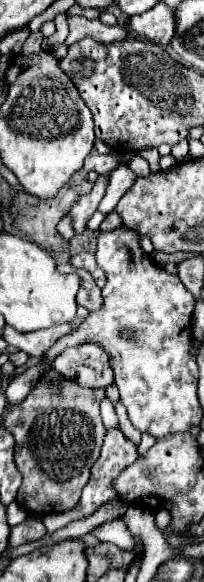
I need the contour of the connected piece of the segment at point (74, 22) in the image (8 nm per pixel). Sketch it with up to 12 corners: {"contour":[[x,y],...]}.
{"contour":[[68,16],[66,46],[82,38],[96,42],[124,40],[122,26],[106,26],[100,20]]}

